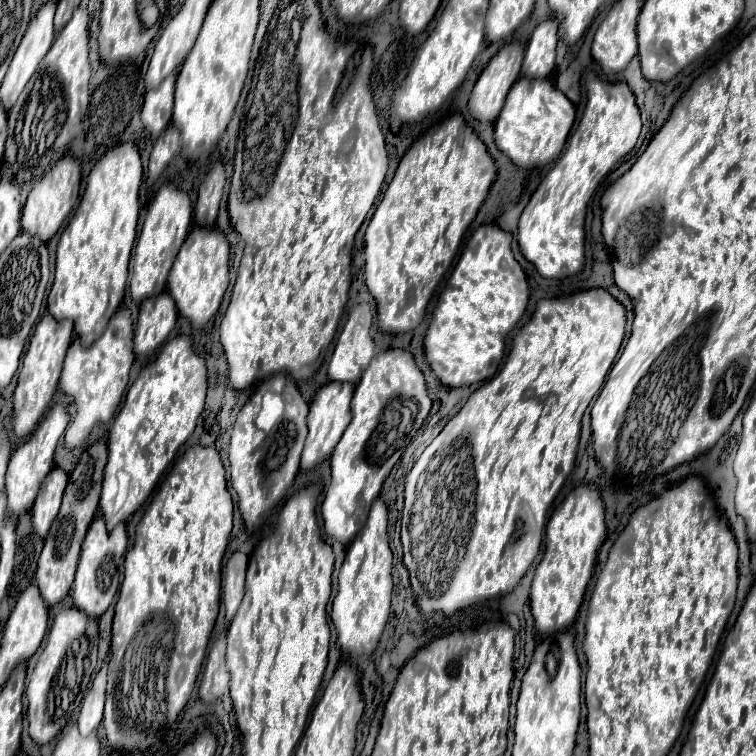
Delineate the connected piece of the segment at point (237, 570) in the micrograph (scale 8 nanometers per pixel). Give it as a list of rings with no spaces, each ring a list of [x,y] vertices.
[[[235,552],[225,566],[225,576],[223,576],[223,600],[225,600],[225,610],[227,610],[227,622],[233,620],[241,600],[243,600],[243,590],[245,590],[245,570],[247,570],[247,554]]]

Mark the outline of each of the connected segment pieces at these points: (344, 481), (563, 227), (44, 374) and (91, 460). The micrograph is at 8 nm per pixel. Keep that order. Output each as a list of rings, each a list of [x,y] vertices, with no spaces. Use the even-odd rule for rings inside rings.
[[[399,348],[379,352],[355,388],[351,402],[353,418],[333,450],[331,484],[321,506],[325,532],[337,538],[343,546],[349,546],[367,522],[367,510],[379,496],[385,478],[421,428],[429,410],[431,398],[427,394],[423,372],[417,368],[413,356]]]
[[[587,76],[587,106],[579,128],[567,140],[563,156],[533,192],[519,220],[521,254],[545,278],[567,278],[585,264],[585,212],[605,174],[625,156],[641,134],[641,114],[635,96],[625,82],[605,82]]]
[[[45,314],[41,322],[37,324],[27,354],[23,358],[23,368],[19,372],[19,382],[13,394],[13,430],[17,436],[27,436],[35,430],[35,426],[41,422],[43,414],[49,410],[53,394],[57,390],[57,382],[61,376],[65,352],[73,338],[73,322],[71,320],[55,320],[51,314]]]
[[[97,442],[83,452],[77,468],[69,476],[69,484],[67,484],[65,494],[63,494],[63,506],[61,506],[61,510],[59,510],[59,514],[57,514],[57,518],[49,530],[49,536],[45,538],[45,546],[43,546],[43,552],[39,556],[39,568],[35,574],[41,596],[49,606],[61,602],[69,594],[69,588],[73,584],[83,538],[87,534],[89,524],[93,522],[93,518],[97,514],[105,464],[107,464],[107,444]]]

